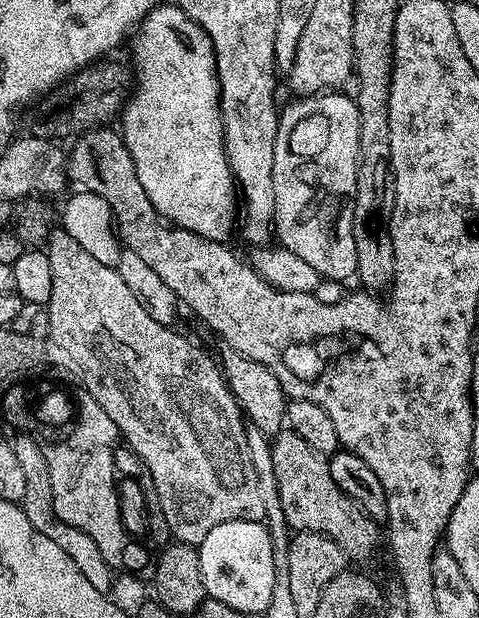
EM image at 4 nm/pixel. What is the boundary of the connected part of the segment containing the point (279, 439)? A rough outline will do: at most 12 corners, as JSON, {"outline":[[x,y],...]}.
{"outline":[[301,434],[271,440],[288,529],[328,536],[352,561],[381,528],[333,482]]}

